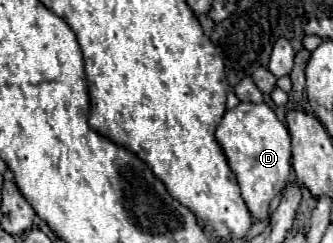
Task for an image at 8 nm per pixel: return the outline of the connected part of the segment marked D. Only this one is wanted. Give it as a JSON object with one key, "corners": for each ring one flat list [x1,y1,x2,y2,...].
{"corners":[[241,102,233,110,225,112,223,120,217,126,215,138,217,138,219,146,223,148,223,154,227,158,231,172,237,176,241,196,243,196,253,220,255,222,269,222,269,202,273,200,273,196,281,188,285,188,285,184,289,182,289,174,291,174,291,136,289,136,285,124,281,124,277,120,275,112,267,104,251,104,251,102,245,104,245,102]]}

